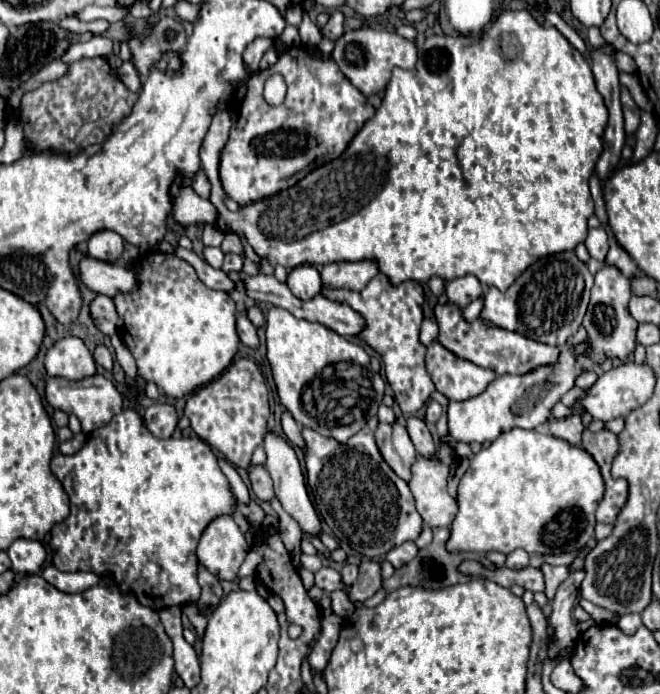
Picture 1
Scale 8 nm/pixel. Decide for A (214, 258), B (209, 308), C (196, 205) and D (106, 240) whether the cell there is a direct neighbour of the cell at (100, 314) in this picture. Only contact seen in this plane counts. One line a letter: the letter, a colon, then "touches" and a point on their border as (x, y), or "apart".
A: apart
B: touches (116, 313)
C: apart
D: apart

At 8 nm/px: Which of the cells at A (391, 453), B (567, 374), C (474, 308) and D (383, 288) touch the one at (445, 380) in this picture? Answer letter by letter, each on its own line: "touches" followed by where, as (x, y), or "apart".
A: apart
B: touches (476, 394)
C: apart
D: touches (427, 371)

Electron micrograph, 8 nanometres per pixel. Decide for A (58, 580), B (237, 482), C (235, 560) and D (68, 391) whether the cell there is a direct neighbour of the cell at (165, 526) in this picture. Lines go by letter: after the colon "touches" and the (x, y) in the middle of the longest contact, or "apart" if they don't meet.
A: touches (76, 570)
B: touches (226, 478)
C: touches (203, 531)
D: touches (107, 423)

